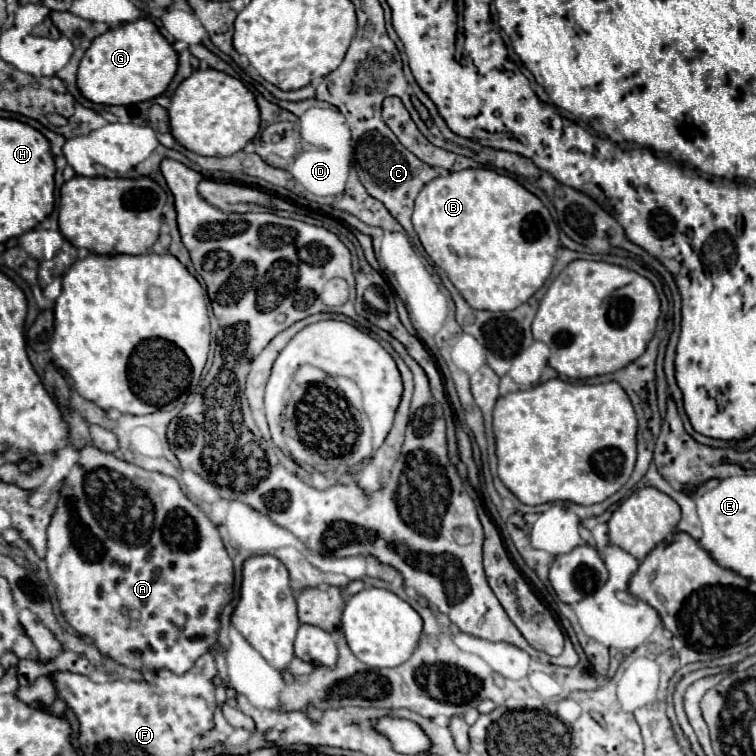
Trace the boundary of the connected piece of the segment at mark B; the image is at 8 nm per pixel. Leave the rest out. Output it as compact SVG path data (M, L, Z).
M462 169L432 179L416 197L412 223L426 253L442 271L446 271L452 285L472 309L512 311L526 303L550 277L560 245L556 223L542 201L518 181L498 175L492 169Z

